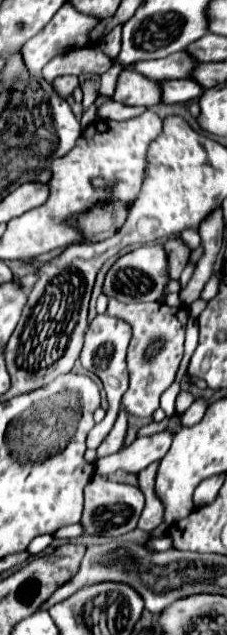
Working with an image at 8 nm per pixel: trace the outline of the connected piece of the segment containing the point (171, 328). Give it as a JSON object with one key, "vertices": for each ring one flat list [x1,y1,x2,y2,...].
{"vertices":[[117,299,109,301,109,317,123,319,133,327,133,339,127,351,127,369,129,369,129,389,123,395,121,405,133,417,153,417,159,409,161,393,175,381,179,363,183,359,183,341,187,325,187,307,167,307,165,303,135,303,125,305]]}

